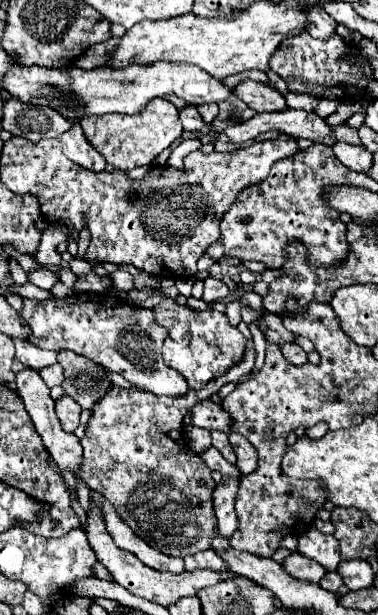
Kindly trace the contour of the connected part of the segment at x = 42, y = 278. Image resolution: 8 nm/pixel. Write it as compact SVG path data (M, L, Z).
M41 268L41 270L29 270L27 272L27 278L31 284L43 288L43 290L51 290L57 282L59 282L59 276L47 268Z

